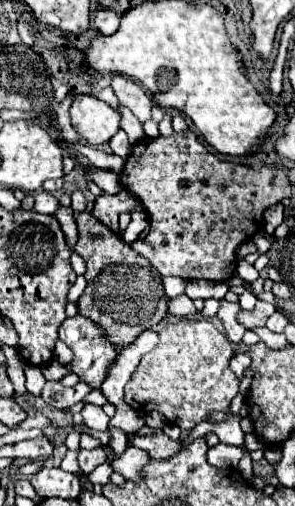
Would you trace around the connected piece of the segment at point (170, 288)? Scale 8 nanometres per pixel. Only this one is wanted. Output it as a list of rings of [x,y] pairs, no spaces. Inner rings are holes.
[[[163,277],[163,289],[165,289],[165,293],[167,293],[167,297],[171,299],[171,297],[175,297],[175,295],[181,295],[181,293],[185,293],[185,279],[181,279],[181,277]]]

